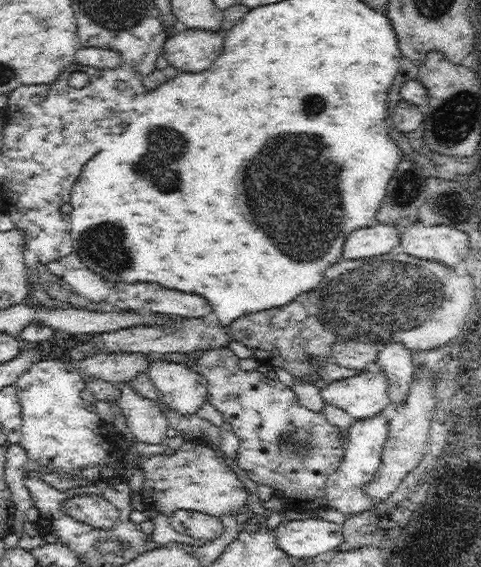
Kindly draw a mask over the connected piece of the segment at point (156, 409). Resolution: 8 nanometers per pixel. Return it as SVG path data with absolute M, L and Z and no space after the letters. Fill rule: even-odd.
M127 382L123 385L118 385L121 395L119 395L118 406L123 412L123 416L127 420L127 426L138 443L162 443L166 438L166 433L169 429L168 421L162 408L153 401L142 397L133 383Z

